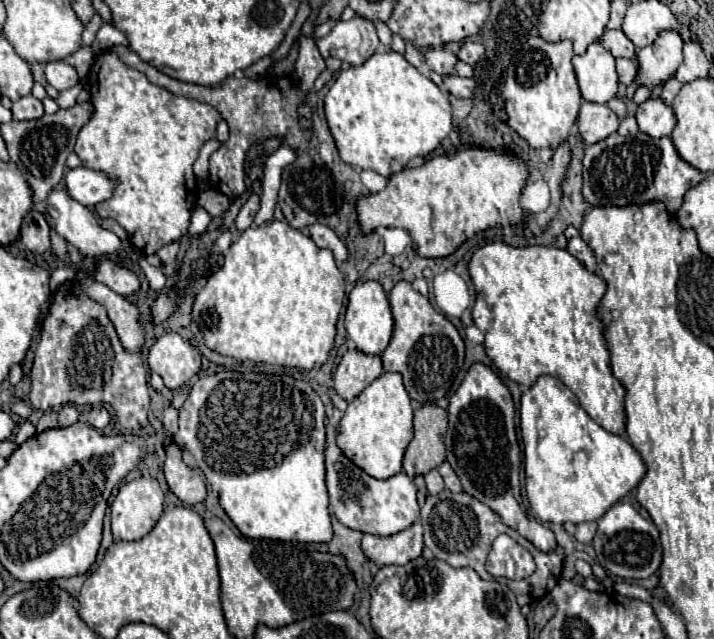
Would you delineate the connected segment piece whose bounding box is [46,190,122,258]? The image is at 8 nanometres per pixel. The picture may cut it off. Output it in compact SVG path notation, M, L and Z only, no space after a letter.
M52 190L48 202L48 212L52 216L54 222L54 230L72 246L76 246L86 258L102 258L102 256L118 256L122 252L122 242L120 238L110 232L110 230L102 230L102 226L98 224L96 216L82 206L80 202L72 200L66 192L62 190Z

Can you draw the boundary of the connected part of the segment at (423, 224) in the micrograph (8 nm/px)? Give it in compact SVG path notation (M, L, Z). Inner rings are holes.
M460 146L454 154L444 154L428 160L422 166L412 170L402 170L394 174L388 186L378 192L358 200L358 218L362 222L362 230L374 230L378 226L398 226L410 232L416 250L426 258L440 258L452 254L466 238L474 236L480 230L498 224L518 224L524 220L524 212L520 210L518 198L526 184L528 170L524 162L518 158L510 158L498 150L482 150L476 146Z

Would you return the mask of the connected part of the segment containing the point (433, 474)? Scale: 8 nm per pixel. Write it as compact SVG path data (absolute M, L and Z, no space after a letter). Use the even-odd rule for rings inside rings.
M430 470L424 478L426 478L426 486L428 486L430 494L440 494L446 488L444 482L442 482L442 476L438 474L438 470Z

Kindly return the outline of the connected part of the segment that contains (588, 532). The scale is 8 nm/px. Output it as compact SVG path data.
M580 522L580 524L576 524L574 536L578 542L592 542L594 530L596 530L596 522Z

